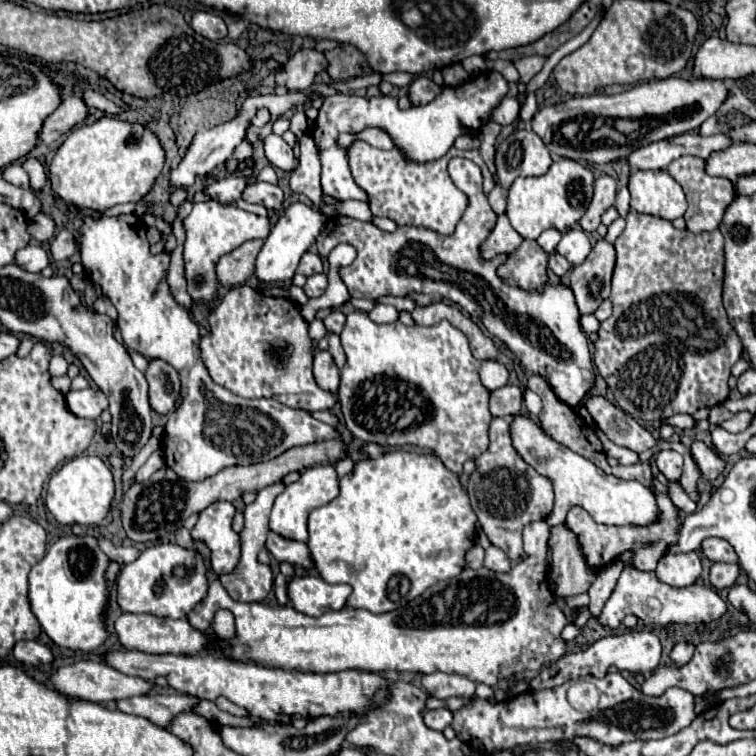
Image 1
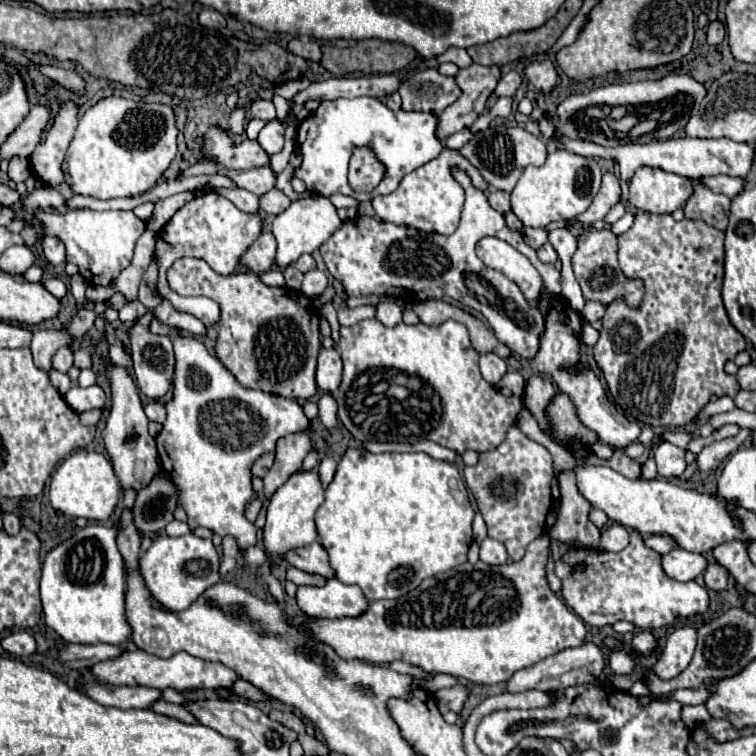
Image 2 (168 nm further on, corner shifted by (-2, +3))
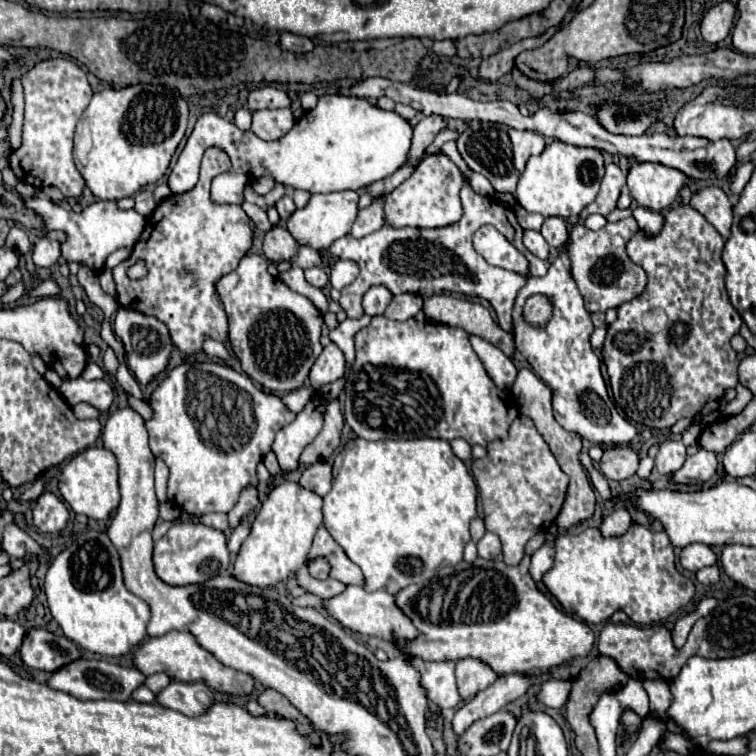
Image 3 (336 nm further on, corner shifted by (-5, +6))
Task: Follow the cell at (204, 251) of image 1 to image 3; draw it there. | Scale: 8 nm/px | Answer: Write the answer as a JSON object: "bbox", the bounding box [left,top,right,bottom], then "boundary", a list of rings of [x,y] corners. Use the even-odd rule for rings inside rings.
{"bbox":[114,150,252,354],"boundary":[[[208,150],[202,160],[204,174],[194,190],[168,196],[146,218],[144,234],[136,242],[132,256],[114,268],[118,302],[124,308],[160,318],[172,336],[172,342],[184,354],[202,350],[206,336],[224,342],[228,338],[228,320],[224,304],[216,294],[216,280],[232,272],[252,248],[250,218],[238,204],[216,204],[210,198],[212,178],[230,169],[231,162],[222,150]],[[144,260],[148,274],[140,280],[128,278],[126,270]]]}

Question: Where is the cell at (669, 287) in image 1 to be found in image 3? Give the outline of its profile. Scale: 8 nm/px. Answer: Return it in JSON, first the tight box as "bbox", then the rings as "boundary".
{"bbox":[602,206,742,428],"boundary":[[[692,206],[666,210],[664,226],[658,234],[650,236],[640,228],[628,240],[628,256],[646,270],[648,286],[640,298],[634,298],[618,308],[618,318],[606,332],[602,358],[608,368],[614,400],[630,420],[650,428],[672,428],[680,418],[698,414],[708,400],[720,400],[726,388],[738,386],[738,358],[730,346],[730,340],[738,334],[742,318],[730,304],[724,288],[724,244],[726,238]]]}

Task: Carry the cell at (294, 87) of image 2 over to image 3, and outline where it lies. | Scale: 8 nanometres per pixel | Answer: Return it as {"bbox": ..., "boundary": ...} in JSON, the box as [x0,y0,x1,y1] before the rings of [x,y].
{"bbox":[252,108,296,140],"boundary":[[[292,108],[258,110],[252,118],[252,132],[262,140],[280,140],[296,124]]]}

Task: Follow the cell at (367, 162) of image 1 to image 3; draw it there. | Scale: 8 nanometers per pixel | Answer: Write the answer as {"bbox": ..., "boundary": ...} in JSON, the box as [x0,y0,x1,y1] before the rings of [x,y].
{"bbox":[384,154,466,228],"boundary":[[[430,154],[418,164],[416,172],[402,186],[384,198],[386,222],[396,228],[444,228],[456,224],[462,218],[460,190],[466,184],[466,174],[446,154]]]}

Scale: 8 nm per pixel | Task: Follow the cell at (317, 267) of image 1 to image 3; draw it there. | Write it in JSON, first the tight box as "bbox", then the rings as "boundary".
{"bbox":[296,246,322,270],"boundary":[[[302,246],[298,250],[296,264],[306,270],[306,268],[312,268],[312,266],[322,266],[322,260],[320,260],[320,254],[316,250],[312,250],[310,246]]]}

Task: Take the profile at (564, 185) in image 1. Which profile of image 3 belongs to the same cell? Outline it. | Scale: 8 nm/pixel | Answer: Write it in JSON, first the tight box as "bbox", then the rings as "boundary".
{"bbox":[516,140,604,220],"boundary":[[[554,140],[540,156],[532,156],[522,172],[516,188],[516,200],[532,214],[560,216],[564,220],[578,218],[578,214],[596,198],[604,176],[604,158],[600,150],[568,146]]]}

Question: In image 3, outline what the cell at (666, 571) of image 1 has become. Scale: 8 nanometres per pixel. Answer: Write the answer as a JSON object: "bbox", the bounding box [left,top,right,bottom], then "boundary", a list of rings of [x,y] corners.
{"bbox":[680,544,716,572],"boundary":[[[690,544],[680,552],[680,564],[684,570],[698,572],[704,566],[716,564],[716,554],[706,544]]]}

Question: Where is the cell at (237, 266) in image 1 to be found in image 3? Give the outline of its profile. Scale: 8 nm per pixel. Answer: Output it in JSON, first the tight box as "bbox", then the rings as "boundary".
{"bbox":[262,226,300,262],"boundary":[[[274,226],[272,230],[266,232],[264,242],[262,242],[262,254],[268,262],[282,262],[282,260],[292,260],[296,256],[300,246],[296,246],[296,240],[288,234],[286,228]]]}

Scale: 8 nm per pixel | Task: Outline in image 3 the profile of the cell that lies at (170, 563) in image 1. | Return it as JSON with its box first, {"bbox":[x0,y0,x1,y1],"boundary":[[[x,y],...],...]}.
{"bbox":[154,524,230,586],"boundary":[[[174,524],[166,536],[154,544],[154,570],[158,578],[170,586],[190,586],[202,584],[214,576],[226,574],[230,564],[230,554],[226,548],[226,538],[222,532],[208,528],[204,524]]]}

